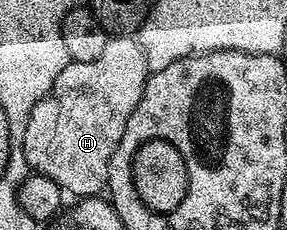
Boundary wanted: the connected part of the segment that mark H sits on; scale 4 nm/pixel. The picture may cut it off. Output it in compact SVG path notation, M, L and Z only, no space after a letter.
M132 36L109 37L106 48L103 50L102 56L98 56L98 60L86 60L85 62L65 61L62 72L58 72L58 80L54 80L54 88L45 98L38 100L38 104L34 104L34 112L30 112L30 124L26 124L26 132L22 135L24 161L27 162L29 171L41 174L42 176L48 176L50 180L54 180L54 184L60 186L65 195L72 196L72 194L76 194L75 197L77 199L91 198L99 195L108 185L110 160L117 157L118 151L125 141L128 132L128 121L134 112L134 108L138 108L138 100L142 98L143 88L148 83L149 73L144 49L140 46L139 41Z

